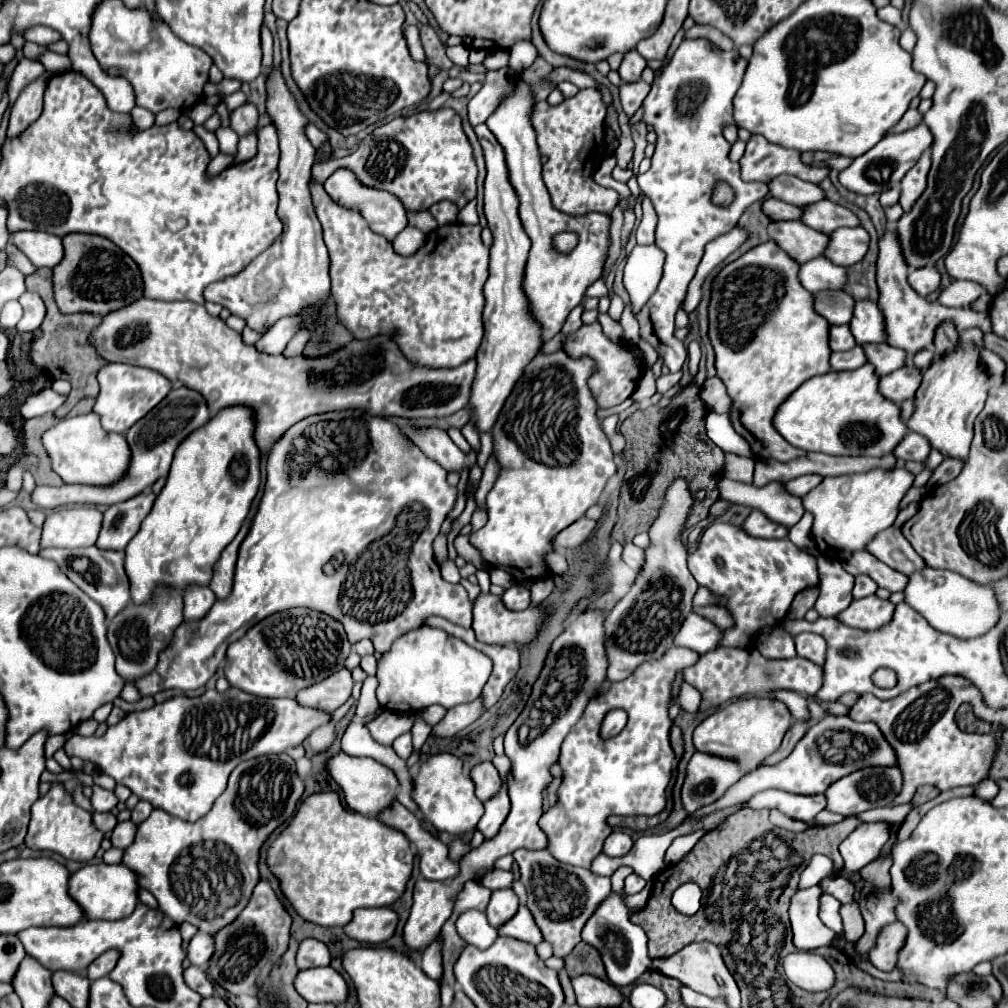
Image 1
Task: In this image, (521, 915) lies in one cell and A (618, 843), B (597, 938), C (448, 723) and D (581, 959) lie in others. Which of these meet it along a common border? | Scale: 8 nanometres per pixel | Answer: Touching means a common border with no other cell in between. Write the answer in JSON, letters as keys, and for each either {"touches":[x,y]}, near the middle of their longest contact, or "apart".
{"A":"apart","B":"apart","C":"apart","D":"apart"}

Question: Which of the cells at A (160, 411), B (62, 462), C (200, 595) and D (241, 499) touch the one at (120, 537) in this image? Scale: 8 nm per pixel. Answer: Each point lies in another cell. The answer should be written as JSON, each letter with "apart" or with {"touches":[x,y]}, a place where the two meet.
{"A":{"touches":[122,501]},"B":"apart","C":"apart","D":{"touches":[142,522]}}

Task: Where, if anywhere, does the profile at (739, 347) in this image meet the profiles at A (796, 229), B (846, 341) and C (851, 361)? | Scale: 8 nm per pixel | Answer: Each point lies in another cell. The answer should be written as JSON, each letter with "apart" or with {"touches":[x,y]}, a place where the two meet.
{"A":{"touches":[784,251]},"B":{"touches":[828,338]},"C":{"touches":[829,361]}}

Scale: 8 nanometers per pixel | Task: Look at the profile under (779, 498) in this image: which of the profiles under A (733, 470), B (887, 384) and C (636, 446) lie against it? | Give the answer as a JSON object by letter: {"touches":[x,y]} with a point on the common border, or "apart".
{"A":{"touches":[735,480]},"B":"apart","C":{"touches":[716,484]}}

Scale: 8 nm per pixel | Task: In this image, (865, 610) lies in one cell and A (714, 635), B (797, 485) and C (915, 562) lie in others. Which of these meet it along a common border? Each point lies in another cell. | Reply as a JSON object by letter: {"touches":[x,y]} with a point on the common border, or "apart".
{"A":"apart","B":"apart","C":"apart"}

